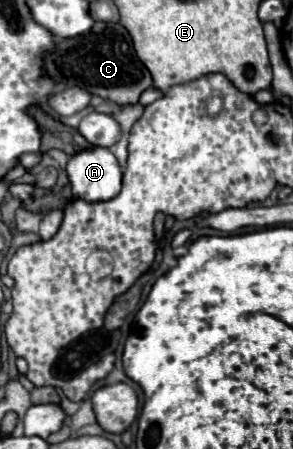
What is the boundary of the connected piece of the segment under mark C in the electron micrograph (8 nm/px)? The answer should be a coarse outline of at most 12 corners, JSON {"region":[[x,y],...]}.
{"region":[[120,23],[54,39],[44,75],[136,105],[152,85]]}

